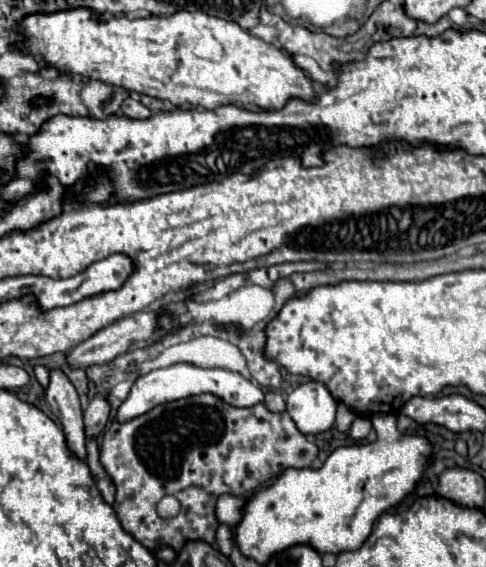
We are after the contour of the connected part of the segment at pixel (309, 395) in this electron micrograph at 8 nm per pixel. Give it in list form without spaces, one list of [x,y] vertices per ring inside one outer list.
[[[321,382],[297,386],[287,396],[287,412],[301,434],[321,434],[335,422],[337,404]]]

